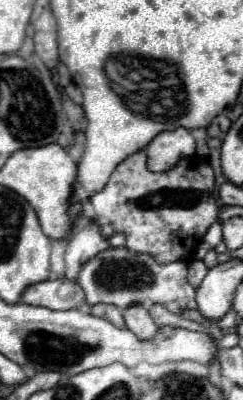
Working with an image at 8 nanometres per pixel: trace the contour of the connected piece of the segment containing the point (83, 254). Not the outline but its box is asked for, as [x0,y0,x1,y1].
[65,221,109,279]

